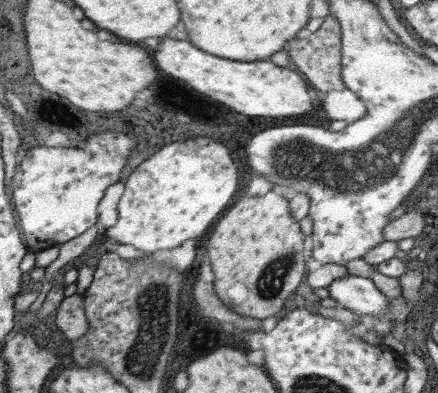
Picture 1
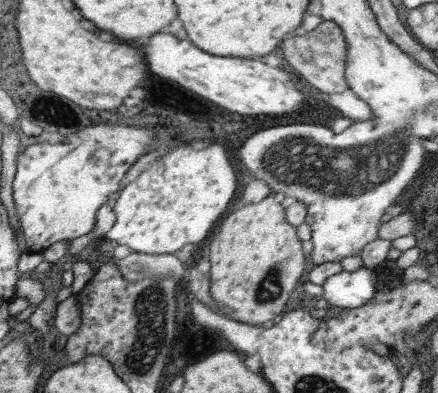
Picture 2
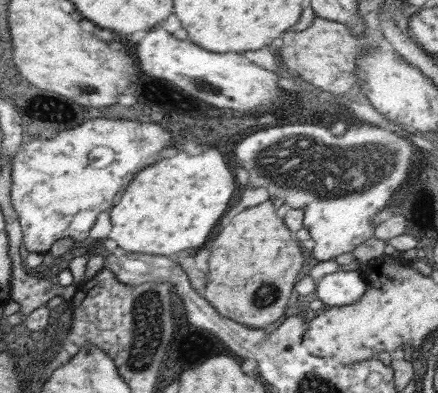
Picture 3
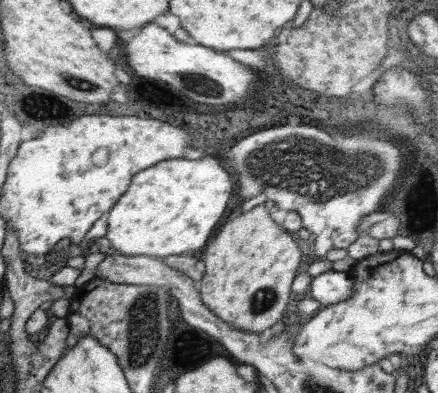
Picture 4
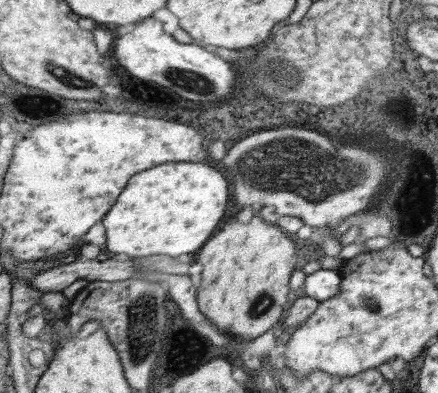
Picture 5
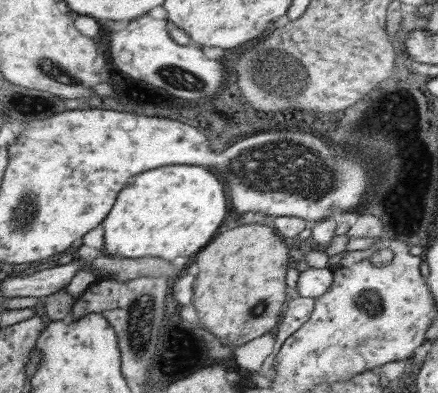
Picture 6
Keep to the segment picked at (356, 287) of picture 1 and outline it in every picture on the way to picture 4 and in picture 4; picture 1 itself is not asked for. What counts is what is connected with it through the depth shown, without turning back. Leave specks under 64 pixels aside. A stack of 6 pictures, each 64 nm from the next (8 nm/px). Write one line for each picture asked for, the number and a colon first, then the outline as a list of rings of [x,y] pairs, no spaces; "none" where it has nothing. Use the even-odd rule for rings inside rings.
2: [[[359,268],[355,272],[339,272],[323,280],[321,292],[329,306],[343,310],[361,308],[377,294],[377,272],[373,268]]]
3: [[[361,270],[355,272],[333,272],[325,274],[315,282],[315,296],[327,304],[327,308],[337,308],[337,306],[349,306],[357,302],[367,290],[365,276]]]
4: [[[323,272],[309,282],[309,296],[323,306],[349,300],[353,294],[353,278],[347,272]]]

